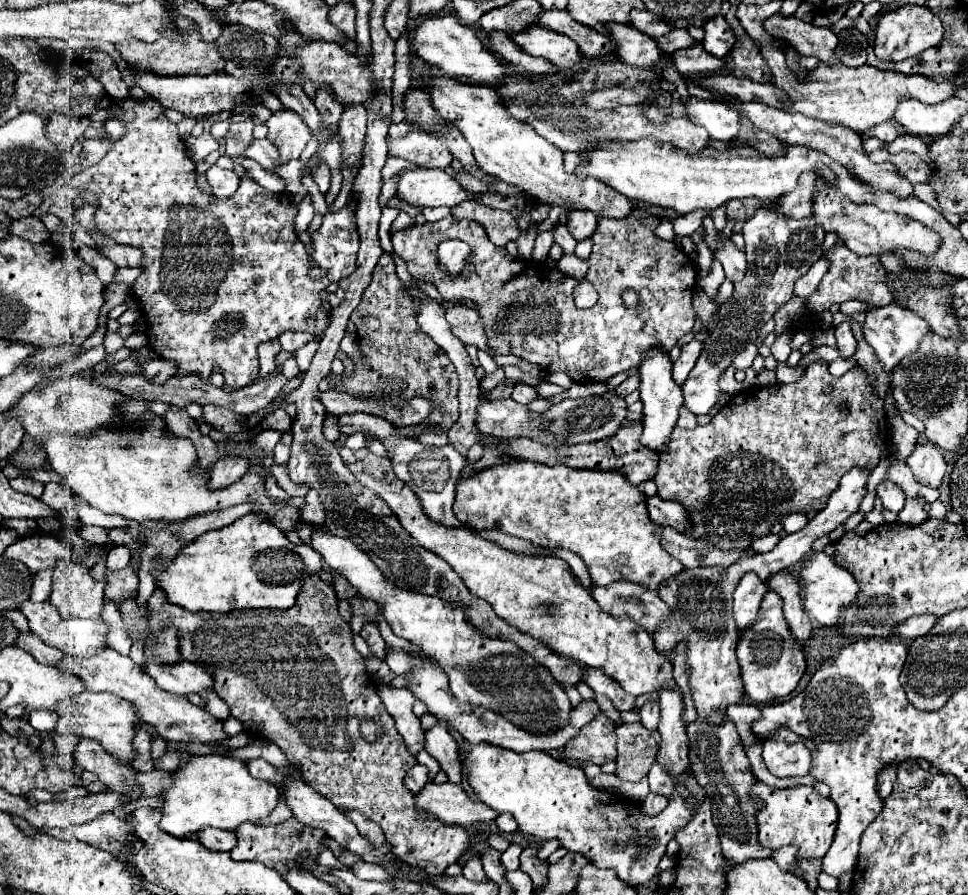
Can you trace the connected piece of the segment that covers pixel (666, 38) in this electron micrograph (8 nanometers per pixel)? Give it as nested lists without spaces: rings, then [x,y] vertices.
[[[674,29],[674,31],[670,31],[670,33],[662,35],[662,37],[654,37],[654,41],[658,43],[658,47],[660,47],[666,55],[672,55],[674,51],[684,49],[684,47],[690,47],[690,45],[696,43],[696,41],[688,35],[686,29]]]

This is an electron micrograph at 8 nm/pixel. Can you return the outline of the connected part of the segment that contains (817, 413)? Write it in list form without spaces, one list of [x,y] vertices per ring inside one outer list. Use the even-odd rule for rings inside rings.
[[[814,361],[806,373],[800,377],[800,381],[790,383],[790,385],[770,385],[770,387],[748,387],[744,389],[746,393],[738,393],[736,397],[732,397],[734,401],[728,403],[726,407],[722,407],[714,419],[708,425],[702,427],[694,427],[690,431],[676,427],[674,435],[670,437],[670,451],[666,451],[666,455],[660,455],[658,461],[658,469],[656,469],[656,477],[654,483],[658,487],[658,495],[666,501],[678,501],[686,513],[688,513],[688,523],[690,529],[684,533],[690,539],[704,539],[704,541],[722,541],[722,549],[726,549],[726,543],[736,543],[736,549],[752,549],[752,541],[758,537],[764,537],[772,531],[772,527],[776,523],[780,523],[786,515],[790,513],[808,513],[808,511],[820,511],[826,505],[826,499],[830,497],[830,491],[834,491],[834,487],[838,487],[838,479],[852,467],[852,465],[864,465],[864,467],[874,467],[884,451],[884,447],[890,441],[890,425],[888,419],[884,415],[882,409],[882,399],[876,397],[872,393],[872,389],[868,389],[866,385],[866,371],[862,367],[854,367],[850,371],[846,371],[842,377],[832,377],[828,371],[828,363],[826,361]],[[832,387],[830,393],[826,393],[824,389]],[[840,405],[848,405],[848,413],[842,413]]]

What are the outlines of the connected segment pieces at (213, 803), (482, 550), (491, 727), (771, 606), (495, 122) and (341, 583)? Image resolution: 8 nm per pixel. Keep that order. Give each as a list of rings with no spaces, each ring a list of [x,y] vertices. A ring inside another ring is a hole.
[[[196,755],[184,767],[174,771],[174,785],[162,793],[166,805],[162,807],[160,827],[174,837],[188,837],[198,829],[210,825],[234,831],[240,823],[260,823],[278,805],[278,789],[272,783],[254,779],[240,759],[212,755]]]
[[[340,447],[340,457],[362,481],[362,485],[370,487],[390,505],[402,527],[426,551],[432,551],[448,561],[448,565],[462,577],[470,593],[488,601],[498,617],[550,645],[562,657],[578,659],[604,671],[630,695],[654,693],[658,687],[670,687],[670,683],[674,683],[672,663],[664,655],[658,655],[648,633],[628,619],[620,623],[604,613],[592,595],[580,585],[566,561],[552,555],[518,555],[466,527],[446,527],[436,523],[426,517],[414,491],[410,491],[410,487],[394,475],[386,457],[378,457],[368,449],[352,451],[348,447]]]
[[[392,649],[388,655],[386,655],[386,663],[388,667],[394,671],[394,673],[412,673],[410,675],[410,685],[408,689],[414,693],[416,699],[424,701],[428,705],[428,711],[444,721],[448,721],[448,725],[454,725],[456,731],[466,739],[466,741],[472,741],[472,743],[494,743],[498,747],[506,747],[506,749],[512,749],[512,751],[518,751],[518,753],[526,753],[526,751],[532,751],[532,749],[542,749],[542,751],[552,751],[552,749],[560,749],[564,747],[570,739],[574,739],[580,729],[584,725],[588,725],[596,715],[600,715],[600,707],[596,701],[580,701],[576,707],[572,707],[570,711],[570,719],[564,727],[556,729],[556,731],[550,731],[550,733],[530,733],[530,731],[524,731],[520,727],[516,727],[514,723],[510,723],[508,719],[504,719],[500,713],[494,713],[482,705],[472,705],[468,701],[460,701],[452,695],[450,687],[448,687],[448,679],[444,675],[444,671],[428,661],[422,661],[402,649]]]
[[[768,591],[764,595],[758,619],[754,627],[748,627],[746,631],[742,631],[736,653],[738,653],[740,671],[742,671],[744,693],[754,703],[772,703],[790,695],[796,689],[800,677],[806,671],[804,651],[790,639],[790,629],[782,619],[782,599],[778,599],[774,591]]]
[[[432,77],[428,81],[428,91],[434,95],[434,107],[438,107],[438,111],[442,111],[442,115],[446,115],[446,119],[460,129],[484,173],[522,187],[526,193],[548,201],[550,205],[588,209],[606,217],[622,217],[634,209],[630,199],[618,195],[618,191],[610,185],[594,177],[578,177],[576,173],[568,173],[564,167],[564,151],[536,135],[530,125],[524,125],[508,115],[492,87],[460,83],[450,77]]]
[[[334,575],[334,589],[336,589],[336,595],[340,597],[340,599],[350,599],[350,597],[354,597],[356,595],[356,591],[354,591],[354,587],[350,587],[350,583],[342,577],[342,575]]]

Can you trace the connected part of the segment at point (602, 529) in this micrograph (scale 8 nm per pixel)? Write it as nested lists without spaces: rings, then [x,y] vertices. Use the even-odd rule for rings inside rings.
[[[518,461],[508,465],[486,467],[482,471],[470,473],[458,479],[454,515],[474,527],[476,531],[498,529],[506,535],[520,539],[532,539],[542,547],[566,547],[584,559],[594,585],[608,585],[614,581],[632,581],[644,585],[648,591],[658,591],[658,587],[682,571],[682,563],[670,557],[662,547],[660,539],[654,535],[658,529],[650,521],[644,493],[626,483],[616,471],[590,471],[590,469],[570,469],[566,465],[540,465],[530,461]]]

